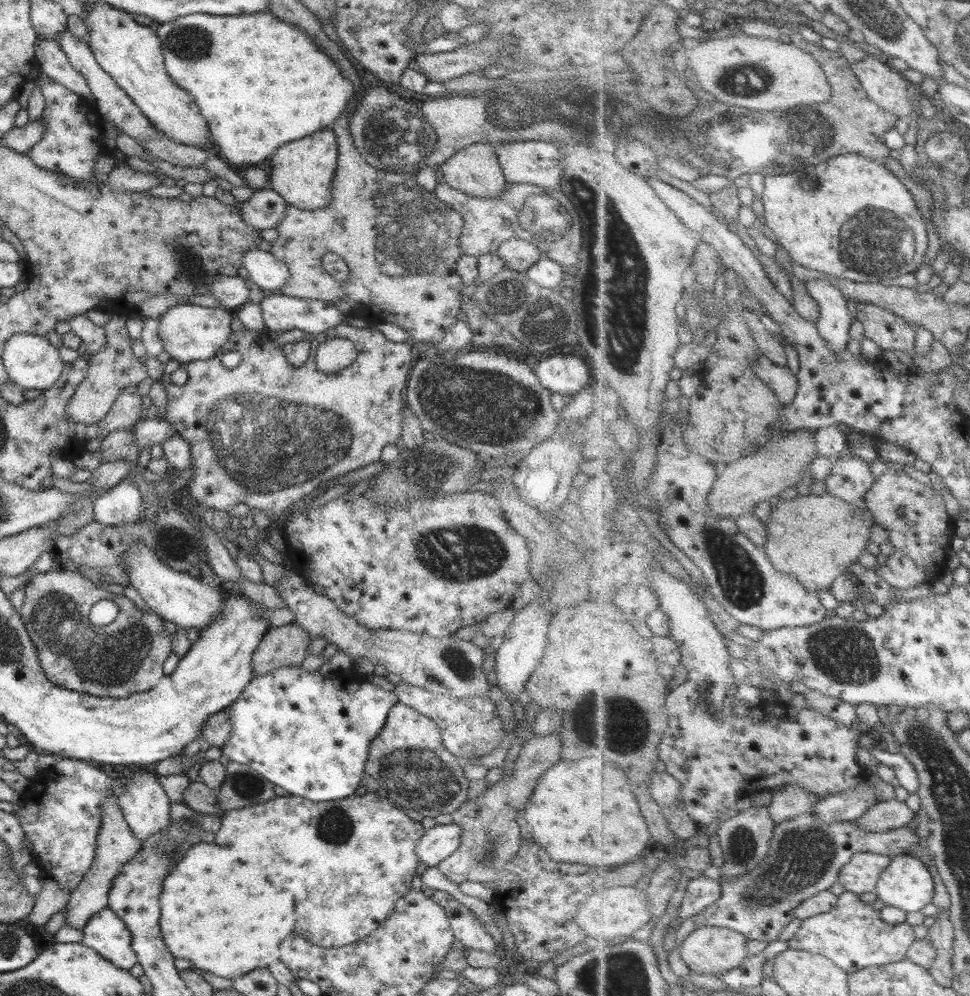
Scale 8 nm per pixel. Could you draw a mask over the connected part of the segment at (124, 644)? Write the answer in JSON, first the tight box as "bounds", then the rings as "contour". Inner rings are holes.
{"bounds":[20,571,172,698],"contour":[[[54,571],[38,573],[25,585],[25,599],[20,610],[25,629],[36,648],[41,668],[53,685],[99,697],[126,698],[132,693],[150,690],[164,676],[162,664],[172,653],[172,634],[164,630],[164,620],[156,613],[143,612],[124,594],[117,595],[94,585],[78,572]],[[99,600],[112,600],[118,605],[114,622],[96,626],[89,620],[91,608]]]}

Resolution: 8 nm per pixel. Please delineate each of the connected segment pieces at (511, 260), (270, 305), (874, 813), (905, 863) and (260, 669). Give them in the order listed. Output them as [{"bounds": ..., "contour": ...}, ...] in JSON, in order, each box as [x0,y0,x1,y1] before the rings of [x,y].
[{"bounds":[496,237,542,272],"contour":[[[518,237],[505,240],[496,253],[503,260],[506,269],[519,272],[526,272],[542,258],[534,244]]]},{"bounds":[259,292,347,335],"contour":[[[281,292],[267,294],[259,305],[265,326],[278,332],[298,329],[310,335],[320,334],[344,323],[347,315],[332,303],[291,297]]]},{"bounds":[857,799,915,832],"contour":[[[888,799],[873,806],[857,823],[872,832],[886,832],[908,826],[914,820],[915,812],[906,801]]]},{"bounds":[876,855,936,914],"contour":[[[902,855],[892,860],[883,873],[876,894],[886,905],[902,908],[909,914],[924,911],[936,896],[934,874],[920,859]]]},{"bounds":[252,622,312,678],"contour":[[[295,622],[270,627],[252,657],[253,676],[258,678],[280,667],[300,667],[312,636]]]}]

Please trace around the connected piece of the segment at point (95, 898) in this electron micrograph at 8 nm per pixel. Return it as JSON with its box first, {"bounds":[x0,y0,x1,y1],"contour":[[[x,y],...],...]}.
{"bounds":[64,791,143,930],"contour":[[[110,791],[101,802],[101,825],[96,835],[94,862],[80,885],[71,892],[68,907],[64,909],[64,913],[67,915],[64,925],[82,930],[92,916],[108,907],[109,894],[113,886],[112,882],[122,873],[124,866],[136,857],[136,853],[141,850],[142,844],[143,842],[136,838],[126,822],[119,807],[119,800]]]}

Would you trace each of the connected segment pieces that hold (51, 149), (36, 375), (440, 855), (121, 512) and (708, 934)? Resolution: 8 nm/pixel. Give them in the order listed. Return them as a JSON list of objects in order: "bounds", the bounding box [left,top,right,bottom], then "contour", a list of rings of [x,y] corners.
[{"bounds":[27,74,111,181],"contour":[[[44,74],[38,78],[38,86],[45,96],[46,106],[41,118],[45,124],[43,137],[27,153],[36,166],[48,172],[64,174],[77,181],[100,181],[104,176],[98,175],[95,164],[101,156],[110,155],[111,151],[104,147],[103,117],[94,104],[80,95],[62,86]]]},{"bounds":[1,333,65,392],"contour":[[[28,333],[15,334],[8,340],[1,361],[10,381],[24,390],[41,392],[45,392],[56,384],[65,367],[59,350],[46,337]]]},{"bounds":[414,824,461,867],"contour":[[[436,824],[420,838],[414,852],[420,862],[430,867],[438,866],[460,847],[461,836],[459,824]]]},{"bounds":[94,476,142,527],"contour":[[[130,476],[96,498],[94,516],[97,523],[120,527],[141,520],[142,496]]]},{"bounds":[680,926,751,976],"contour":[[[718,926],[697,928],[682,941],[680,954],[692,971],[706,976],[709,974],[719,976],[729,970],[743,966],[747,958],[751,956],[750,950],[748,950],[750,939],[736,930]]]}]

